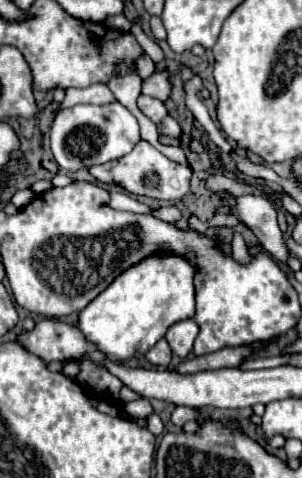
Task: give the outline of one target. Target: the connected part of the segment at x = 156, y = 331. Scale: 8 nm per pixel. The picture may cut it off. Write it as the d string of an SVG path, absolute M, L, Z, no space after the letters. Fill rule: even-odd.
M156 254L122 272L78 314L76 326L112 364L124 364L134 358L134 352L146 354L172 324L192 316L194 268L186 258Z

